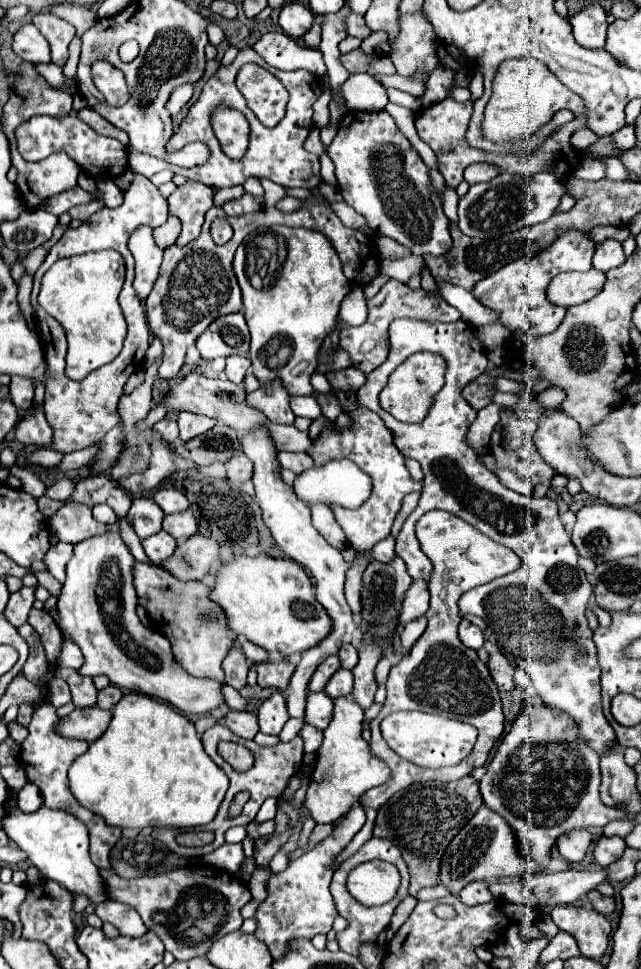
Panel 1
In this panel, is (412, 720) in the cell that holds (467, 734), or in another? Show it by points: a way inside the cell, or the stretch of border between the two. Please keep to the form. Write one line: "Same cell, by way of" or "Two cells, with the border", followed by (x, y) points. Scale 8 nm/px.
Same cell, by way of (440, 729)

